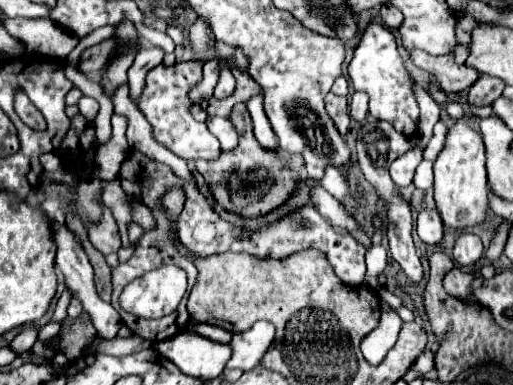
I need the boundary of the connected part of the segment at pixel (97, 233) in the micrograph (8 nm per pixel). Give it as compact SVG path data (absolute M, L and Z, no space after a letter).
M104 207L104 221L100 221L100 225L90 225L88 227L88 239L104 255L116 253L120 249L118 225L116 225L110 209Z

